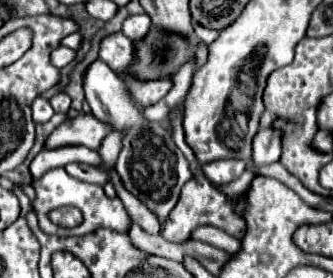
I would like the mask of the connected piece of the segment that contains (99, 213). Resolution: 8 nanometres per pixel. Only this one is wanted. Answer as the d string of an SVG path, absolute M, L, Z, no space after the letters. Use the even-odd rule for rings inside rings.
M64 168L48 170L40 180L34 180L32 186L36 190L36 200L32 202L32 208L38 214L38 222L40 222L40 230L42 232L46 232L46 228L52 228L52 234L58 234L60 238L68 238L68 236L90 234L96 228L112 228L112 230L118 230L118 232L126 232L128 230L128 214L126 214L126 208L122 206L120 200L106 198L102 186L78 182L76 178L68 176ZM58 206L76 206L76 208L80 208L80 212L84 216L84 222L80 226L76 226L76 228L60 228L60 226L52 224L46 214L50 210L58 208Z

